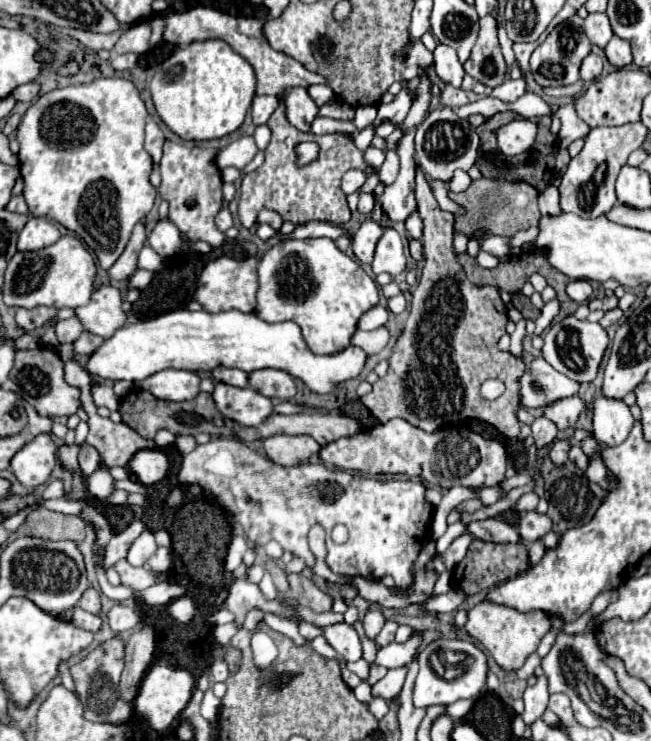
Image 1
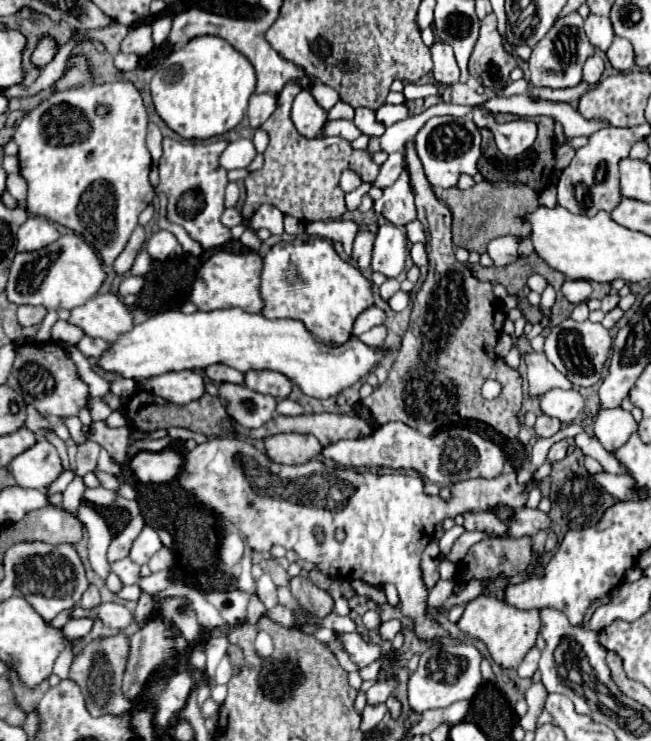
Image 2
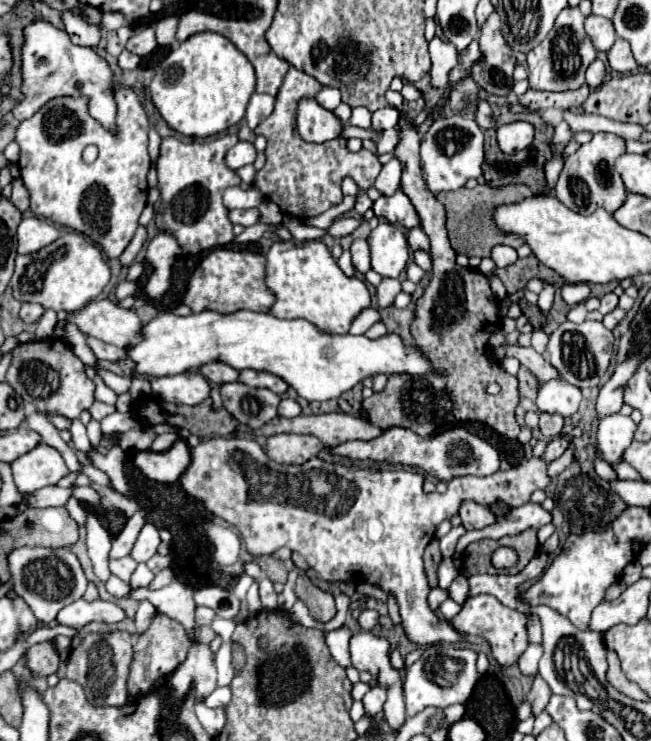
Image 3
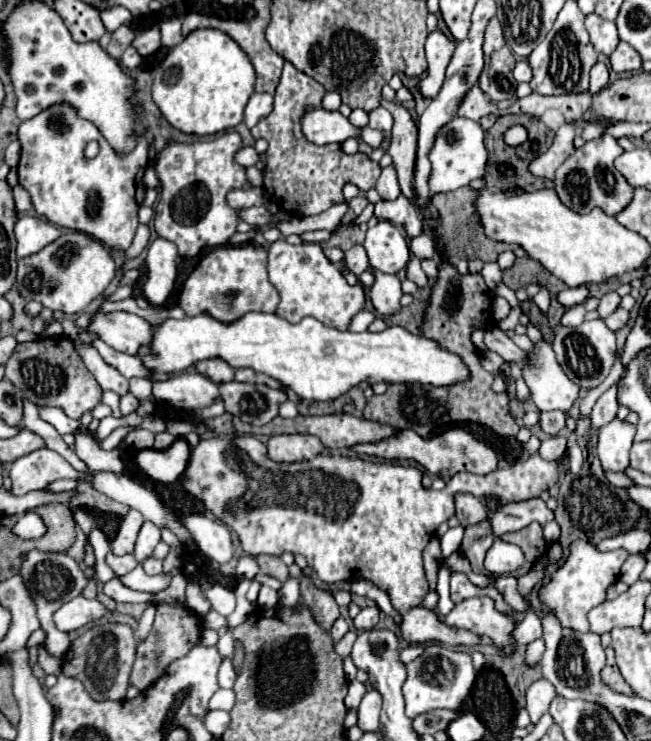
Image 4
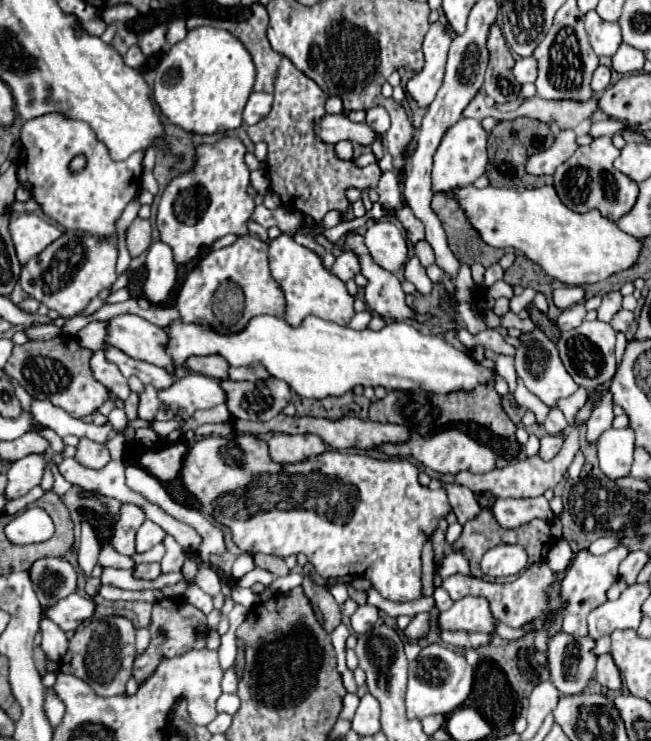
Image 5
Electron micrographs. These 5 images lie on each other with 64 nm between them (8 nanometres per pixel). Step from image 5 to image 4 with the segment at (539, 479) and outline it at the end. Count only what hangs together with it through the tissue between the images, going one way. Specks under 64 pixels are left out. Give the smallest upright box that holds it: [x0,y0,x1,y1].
[182,434,568,646]

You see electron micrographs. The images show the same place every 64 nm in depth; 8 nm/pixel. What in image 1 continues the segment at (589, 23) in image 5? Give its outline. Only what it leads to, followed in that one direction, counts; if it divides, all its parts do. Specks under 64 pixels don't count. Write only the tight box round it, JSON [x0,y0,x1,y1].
[584,14,614,48]

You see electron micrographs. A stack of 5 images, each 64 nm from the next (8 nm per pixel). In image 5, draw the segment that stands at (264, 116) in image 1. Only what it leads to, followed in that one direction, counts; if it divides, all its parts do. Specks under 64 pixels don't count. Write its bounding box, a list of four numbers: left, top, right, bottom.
[244,92,272,126]

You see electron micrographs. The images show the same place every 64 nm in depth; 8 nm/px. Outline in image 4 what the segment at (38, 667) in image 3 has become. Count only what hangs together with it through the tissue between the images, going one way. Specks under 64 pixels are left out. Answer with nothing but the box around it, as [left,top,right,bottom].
[38,646,62,674]

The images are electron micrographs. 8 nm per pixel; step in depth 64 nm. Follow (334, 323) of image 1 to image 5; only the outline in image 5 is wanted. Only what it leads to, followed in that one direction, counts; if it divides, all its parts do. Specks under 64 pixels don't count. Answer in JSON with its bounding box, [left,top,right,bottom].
[270,234,356,326]

